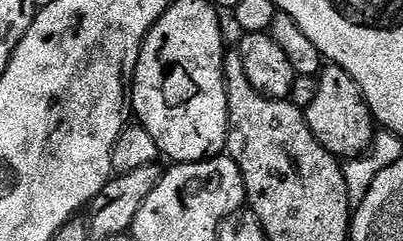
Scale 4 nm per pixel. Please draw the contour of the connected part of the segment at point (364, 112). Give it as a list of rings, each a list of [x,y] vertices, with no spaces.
[[[327,63],[319,70],[313,101],[305,111],[307,126],[312,135],[336,159],[362,157],[371,147],[377,132],[377,122],[363,98],[357,83],[341,67]]]

